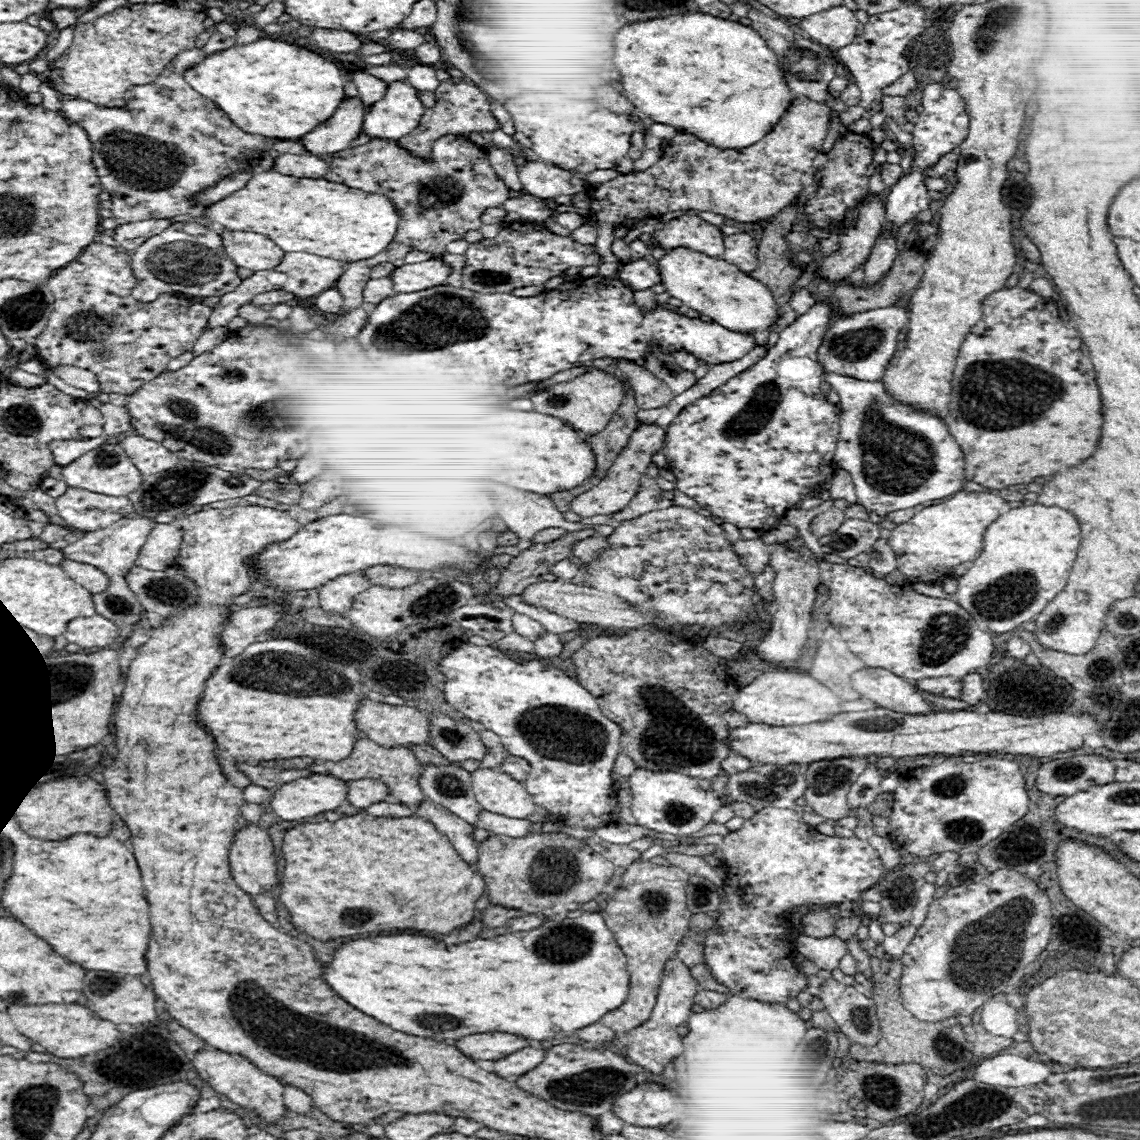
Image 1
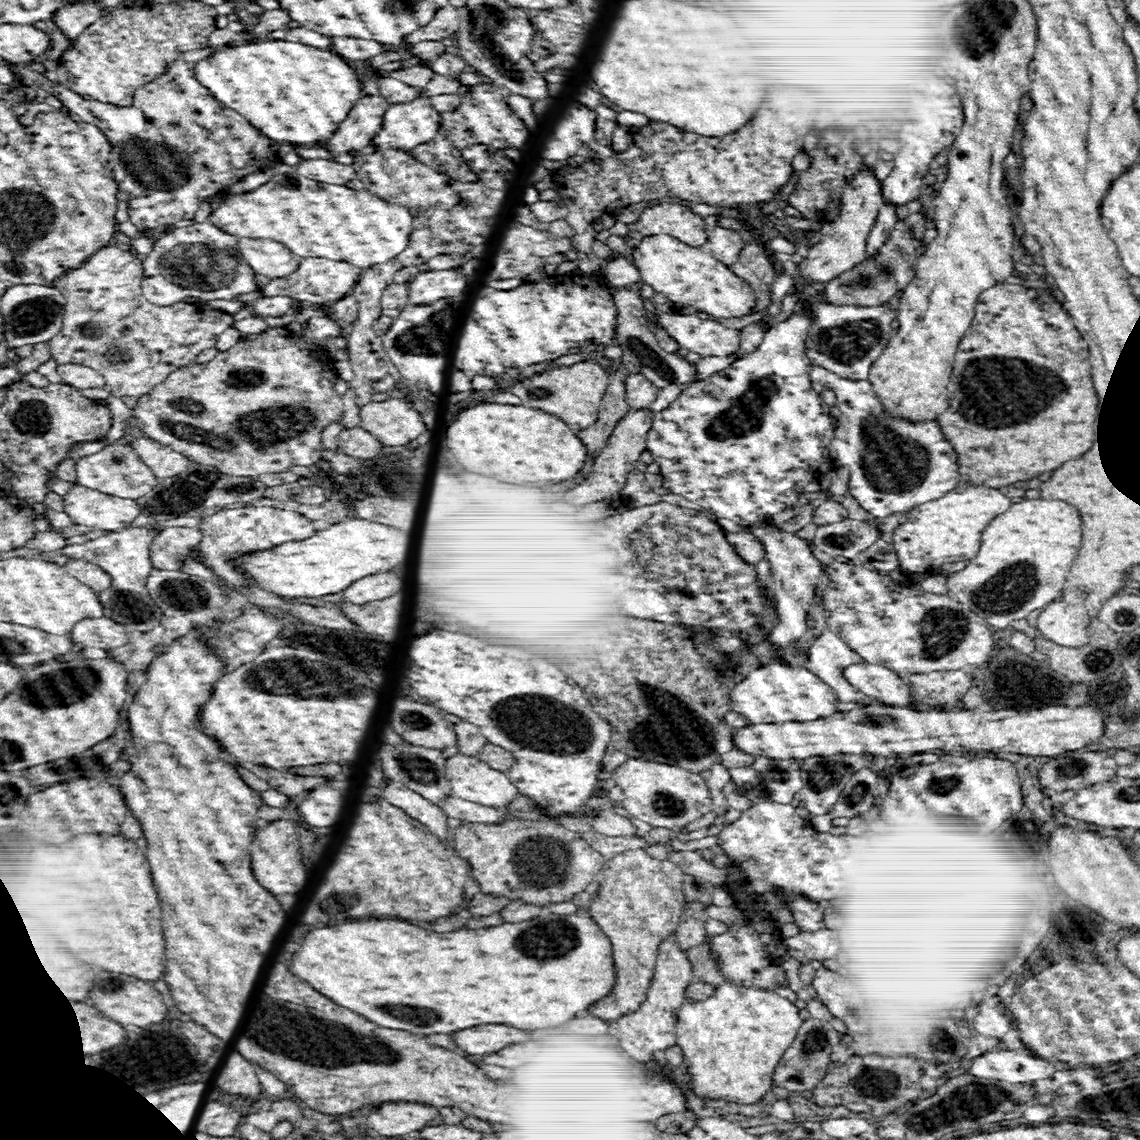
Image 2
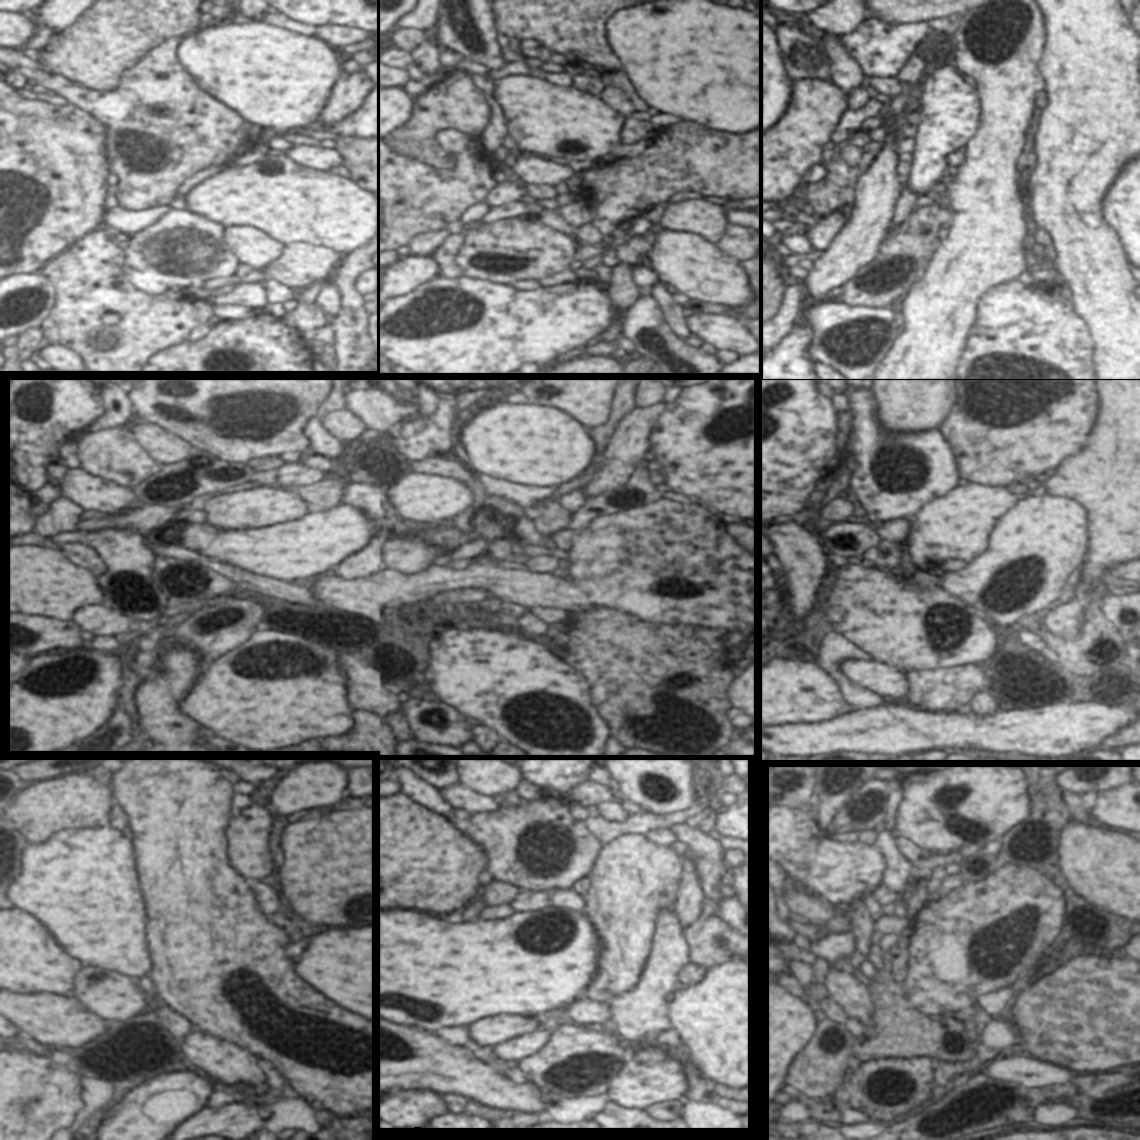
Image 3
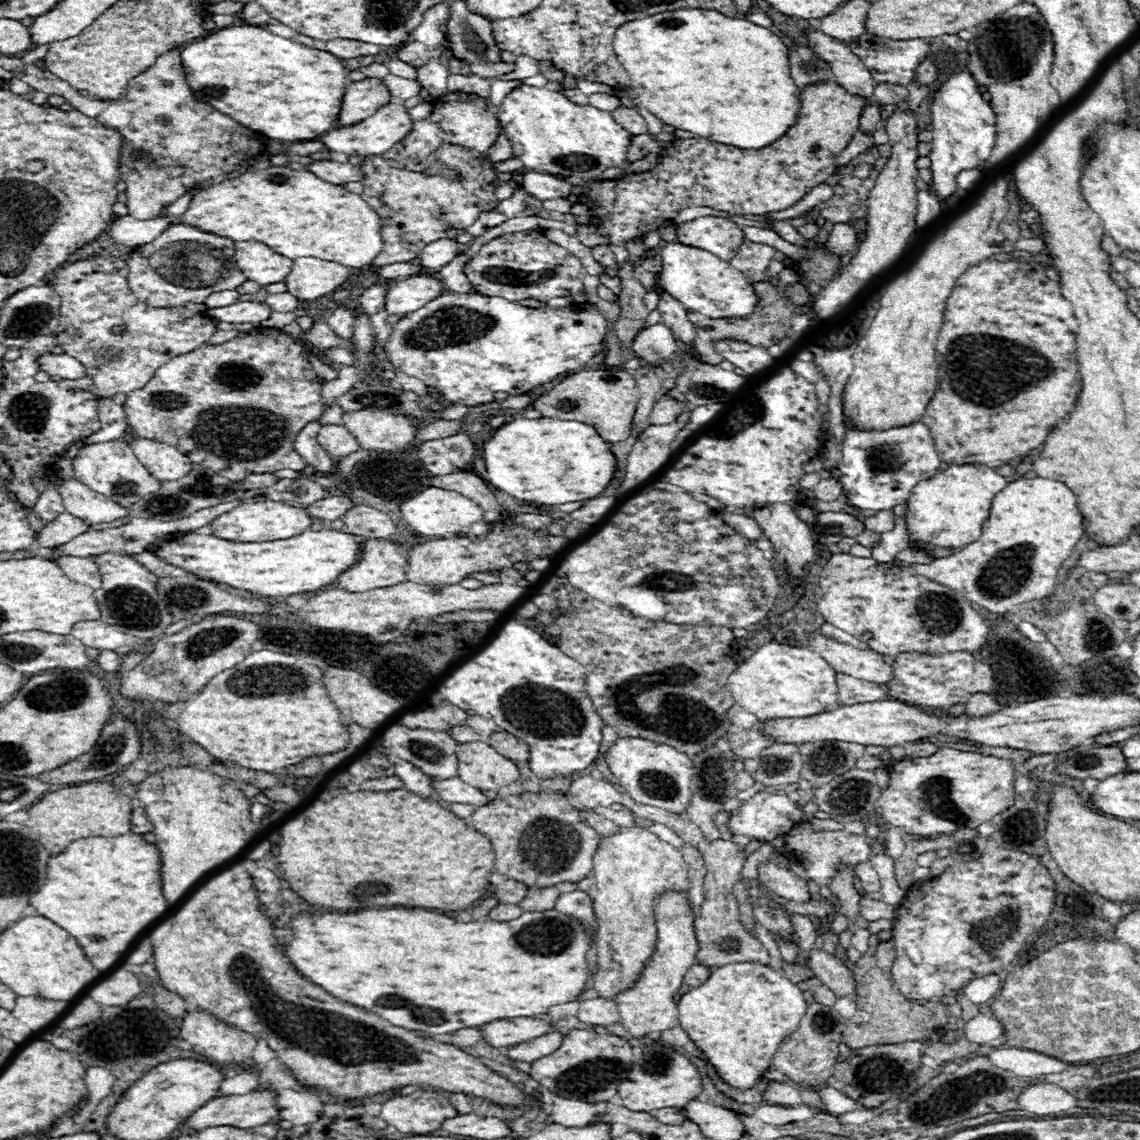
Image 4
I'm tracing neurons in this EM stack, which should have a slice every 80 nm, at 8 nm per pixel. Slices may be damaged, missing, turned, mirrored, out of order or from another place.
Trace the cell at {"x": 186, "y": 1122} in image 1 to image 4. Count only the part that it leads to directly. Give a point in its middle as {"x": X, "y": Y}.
{"x": 250, "y": 1111}

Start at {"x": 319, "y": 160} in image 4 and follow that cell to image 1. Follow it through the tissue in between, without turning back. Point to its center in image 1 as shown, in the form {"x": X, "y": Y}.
{"x": 298, "y": 166}

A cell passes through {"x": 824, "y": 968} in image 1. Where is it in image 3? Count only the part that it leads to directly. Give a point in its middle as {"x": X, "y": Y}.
{"x": 839, "y": 945}

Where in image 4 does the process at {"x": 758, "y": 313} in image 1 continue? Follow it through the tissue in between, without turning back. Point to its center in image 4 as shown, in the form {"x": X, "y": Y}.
{"x": 704, "y": 283}

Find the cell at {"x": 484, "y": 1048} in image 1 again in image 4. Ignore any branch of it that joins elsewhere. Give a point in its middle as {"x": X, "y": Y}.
{"x": 500, "y": 1033}

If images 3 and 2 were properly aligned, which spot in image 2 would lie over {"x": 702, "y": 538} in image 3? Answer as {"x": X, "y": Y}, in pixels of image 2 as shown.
{"x": 701, "y": 540}

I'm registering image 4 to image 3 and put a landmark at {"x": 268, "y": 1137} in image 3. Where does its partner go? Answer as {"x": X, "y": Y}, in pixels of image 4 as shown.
{"x": 269, "y": 1130}

